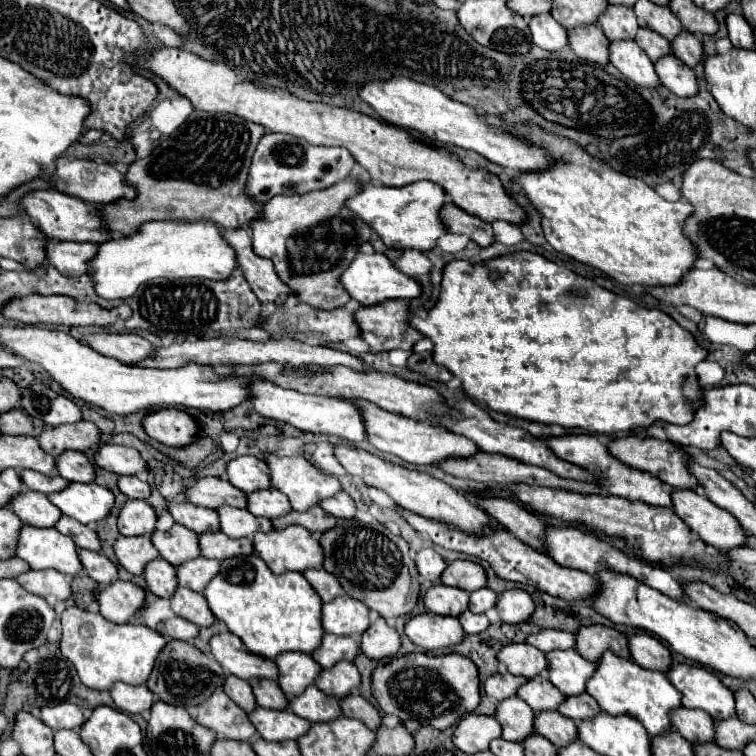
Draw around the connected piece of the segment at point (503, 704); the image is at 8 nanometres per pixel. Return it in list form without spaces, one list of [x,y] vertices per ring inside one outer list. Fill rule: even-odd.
[[[509,697],[497,703],[495,719],[501,723],[501,737],[507,741],[523,741],[523,737],[533,733],[533,717],[535,713],[527,707],[519,697]]]

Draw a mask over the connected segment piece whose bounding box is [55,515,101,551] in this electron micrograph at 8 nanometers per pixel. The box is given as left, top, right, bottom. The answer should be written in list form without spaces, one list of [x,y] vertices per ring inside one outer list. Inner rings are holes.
[[[61,515],[61,519],[55,523],[55,529],[59,533],[71,537],[77,547],[83,547],[89,551],[99,551],[99,547],[101,547],[97,533],[89,525],[83,525],[83,523],[79,523],[67,515]]]

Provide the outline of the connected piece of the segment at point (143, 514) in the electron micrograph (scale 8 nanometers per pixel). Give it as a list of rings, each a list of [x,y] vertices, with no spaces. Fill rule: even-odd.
[[[129,499],[125,501],[123,509],[119,511],[119,519],[117,519],[117,527],[121,535],[151,535],[155,531],[155,509],[139,499]]]

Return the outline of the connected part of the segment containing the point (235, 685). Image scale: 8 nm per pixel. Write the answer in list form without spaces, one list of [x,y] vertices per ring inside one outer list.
[[[227,675],[225,677],[225,683],[223,683],[223,689],[225,693],[239,703],[239,707],[245,711],[245,713],[251,713],[251,709],[255,709],[255,697],[251,693],[251,687],[247,681],[235,677],[235,675]]]

